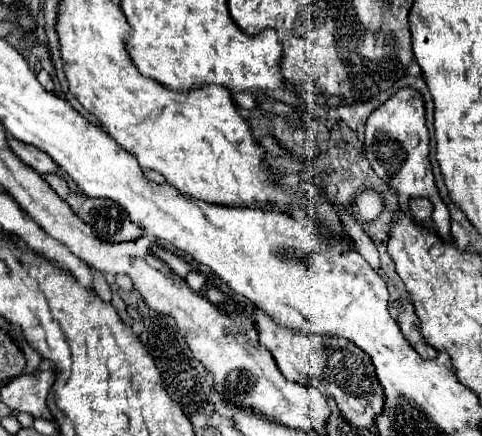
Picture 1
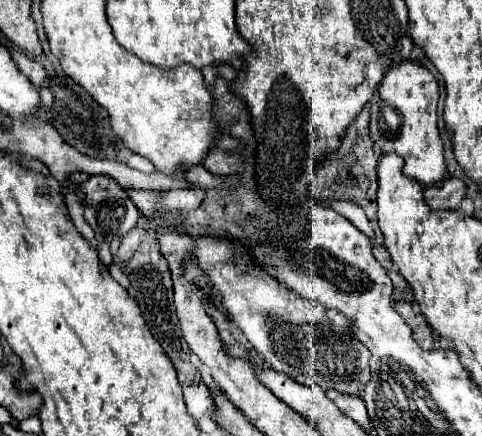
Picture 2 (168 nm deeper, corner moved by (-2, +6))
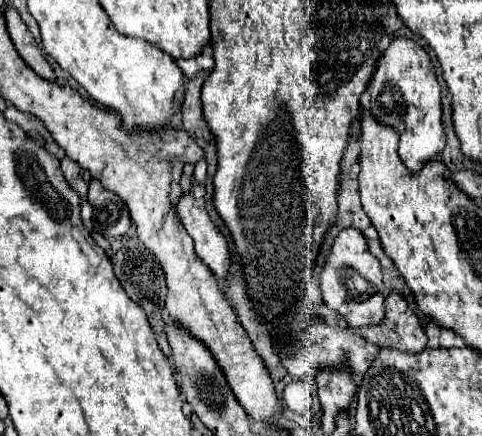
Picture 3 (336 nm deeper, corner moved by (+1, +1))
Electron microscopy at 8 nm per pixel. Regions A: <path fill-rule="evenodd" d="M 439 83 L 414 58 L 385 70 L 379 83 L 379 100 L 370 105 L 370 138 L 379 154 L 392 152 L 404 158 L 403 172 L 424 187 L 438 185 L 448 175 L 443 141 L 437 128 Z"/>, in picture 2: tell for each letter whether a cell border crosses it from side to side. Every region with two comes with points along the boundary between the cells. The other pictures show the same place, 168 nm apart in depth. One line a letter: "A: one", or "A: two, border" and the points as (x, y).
A: one

